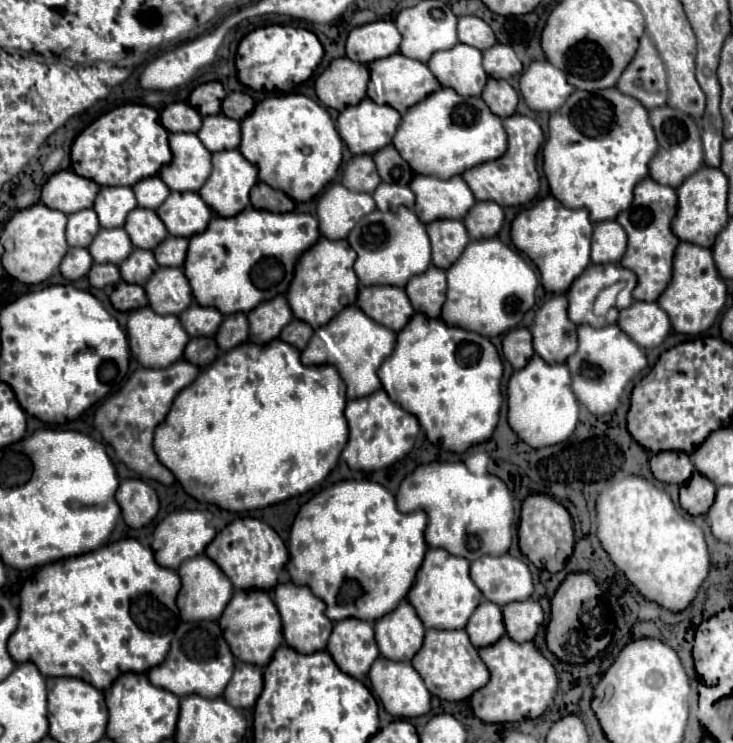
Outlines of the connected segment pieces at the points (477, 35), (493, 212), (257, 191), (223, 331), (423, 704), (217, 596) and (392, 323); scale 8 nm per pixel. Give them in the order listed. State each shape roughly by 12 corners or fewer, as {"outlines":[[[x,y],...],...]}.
{"outlines":[[[476,15],[458,19],[460,43],[484,51],[496,43]],[[476,201],[464,217],[470,239],[496,237],[504,211]],[[258,181],[250,193],[252,207],[290,213],[296,203],[282,191]],[[244,313],[226,315],[216,343],[220,351],[248,339]],[[378,657],[368,673],[394,717],[430,711],[430,693],[410,663]],[[206,555],[180,565],[182,621],[216,621],[234,589]],[[392,285],[360,287],[356,307],[400,331],[414,309]]]}

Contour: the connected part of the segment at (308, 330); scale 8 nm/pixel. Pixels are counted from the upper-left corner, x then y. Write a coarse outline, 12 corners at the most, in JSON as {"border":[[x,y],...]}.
{"border":[[292,319],[280,333],[296,349],[304,349],[312,327]]}

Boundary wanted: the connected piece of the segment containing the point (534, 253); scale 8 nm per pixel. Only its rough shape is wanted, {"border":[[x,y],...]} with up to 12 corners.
{"border":[[552,195],[520,211],[514,245],[542,287],[566,293],[590,265],[592,223]]}

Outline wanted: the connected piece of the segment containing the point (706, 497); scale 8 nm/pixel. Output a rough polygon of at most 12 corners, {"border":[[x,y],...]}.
{"border":[[700,473],[680,487],[680,505],[690,515],[712,507],[716,487]]}

